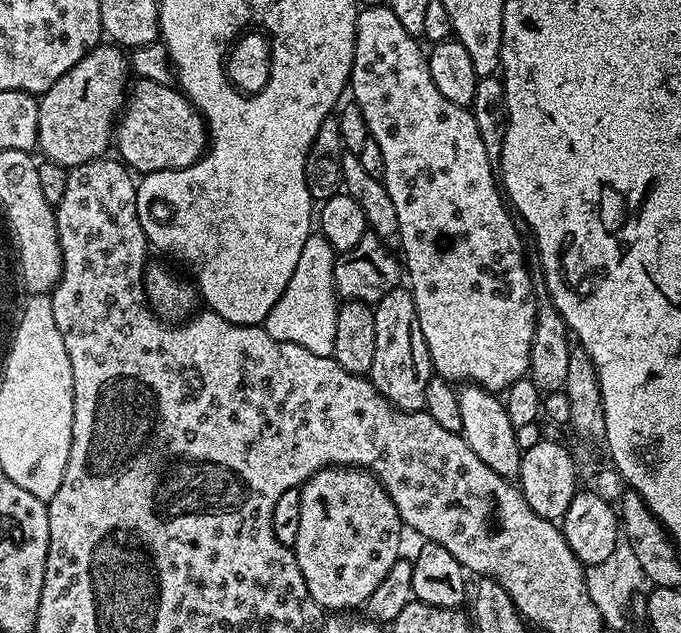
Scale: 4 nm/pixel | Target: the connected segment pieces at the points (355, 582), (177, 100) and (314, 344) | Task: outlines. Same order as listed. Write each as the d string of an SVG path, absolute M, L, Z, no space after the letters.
M351 466L321 468L300 488L302 518L298 525L298 538L294 545L296 561L308 593L324 610L356 610L367 605L370 594L390 574L390 566L401 559L400 515L380 481L371 472Z
M142 79L131 85L114 128L114 148L120 151L119 159L133 173L185 168L198 162L209 144L208 126L203 116L179 87Z
M313 234L306 238L298 266L294 266L294 274L290 274L290 282L286 282L286 290L282 290L278 302L274 302L270 314L264 319L262 326L270 338L278 342L294 342L294 346L306 346L306 350L314 354L332 355L338 307L334 282L337 255L324 236Z

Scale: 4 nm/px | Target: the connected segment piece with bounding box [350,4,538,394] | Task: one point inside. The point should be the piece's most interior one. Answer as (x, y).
(463, 255)

